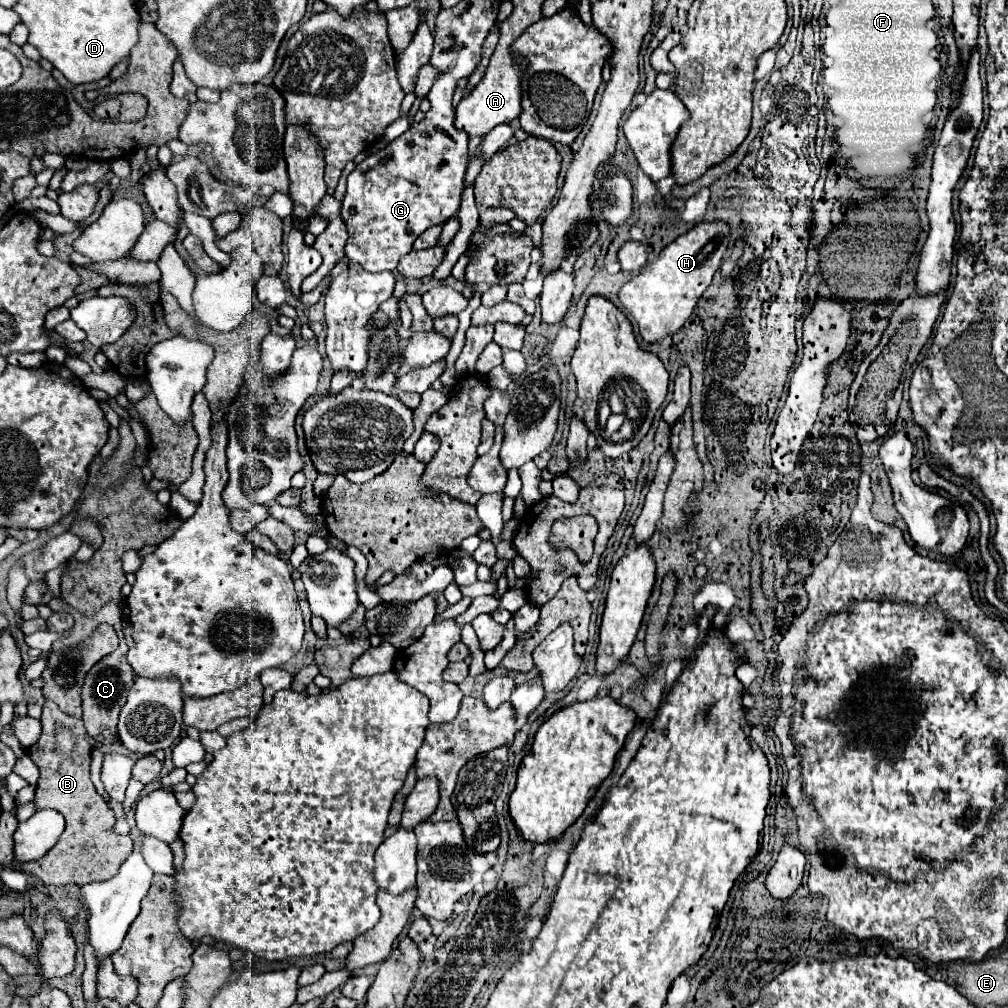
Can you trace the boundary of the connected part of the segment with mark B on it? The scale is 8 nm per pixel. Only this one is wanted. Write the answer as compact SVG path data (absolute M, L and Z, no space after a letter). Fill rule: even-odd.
M44 701L44 713L42 713L42 735L36 745L26 749L26 755L38 765L40 769L40 781L36 787L34 805L36 811L54 809L60 811L66 819L66 829L60 835L58 843L38 861L30 861L22 865L22 871L32 872L41 879L45 885L84 885L92 881L106 881L112 879L120 867L120 863L130 855L134 841L126 835L116 835L114 829L114 813L108 807L108 803L96 793L96 787L90 781L90 749L92 745L86 741L86 727L62 713L62 709L52 701ZM56 723L66 723L74 735L76 735L76 749L70 759L58 755L54 751L54 729Z

